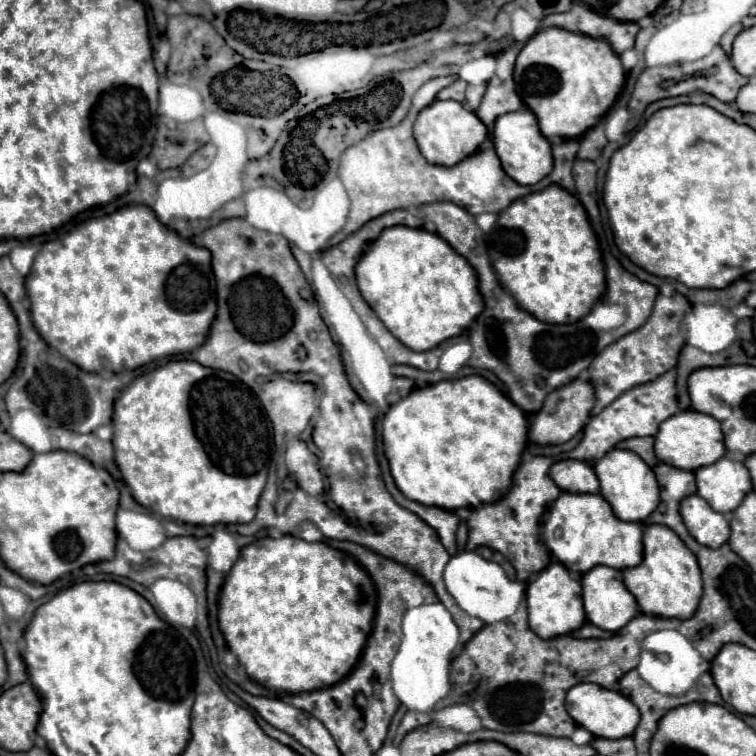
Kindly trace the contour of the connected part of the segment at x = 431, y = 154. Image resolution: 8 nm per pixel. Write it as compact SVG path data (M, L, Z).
M434 101L432 105L424 107L414 123L414 139L418 143L420 153L426 157L428 163L452 167L472 155L486 139L486 125L476 117L474 111L466 109L458 101Z

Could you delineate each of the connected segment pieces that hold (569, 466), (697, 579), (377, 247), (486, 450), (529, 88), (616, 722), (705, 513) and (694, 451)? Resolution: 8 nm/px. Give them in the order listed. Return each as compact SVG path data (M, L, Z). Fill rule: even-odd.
M558 461L550 469L550 477L562 491L568 493L598 493L600 489L600 481L594 473L594 467L586 461Z
M648 525L644 531L644 561L638 567L630 567L622 571L624 583L628 591L636 597L642 613L656 615L656 617L676 617L676 619L690 619L700 603L702 597L702 577L700 567L694 553L682 543L682 539L670 531L666 525Z
M398 225L382 231L382 235L370 245L356 265L356 283L362 297L388 327L388 331L412 351L428 351L446 339L458 337L484 309L474 267L470 267L470 263L458 255L450 243L446 243L436 233L428 233L426 229Z
M468 375L468 377L462 377L462 379L440 381L440 383L434 383L434 385L426 385L422 389L414 389L410 395L406 395L398 403L394 403L384 417L382 439L384 439L384 453L388 457L392 477L396 481L398 489L408 499L424 503L424 505L434 505L434 507L442 507L442 509L448 509L448 511L456 511L460 507L478 507L482 503L494 503L494 501L498 501L506 495L506 491L510 487L510 475L514 475L514 471L520 463L520 457L522 457L522 453L528 445L528 419L526 419L524 411L520 407L516 407L508 397L504 397L500 393L500 389L496 385L492 385L488 379L484 379L480 375Z
M550 27L538 31L520 51L514 69L518 95L538 117L544 137L580 137L610 111L624 87L624 67L606 39Z
M596 683L574 685L566 695L566 709L578 725L588 729L596 737L606 737L606 739L622 739L626 735L632 735L636 725L640 723L640 711L628 697L624 697L618 691L604 689Z
M690 495L680 505L680 515L690 535L706 547L720 547L730 537L728 519L714 511L700 495Z
M692 409L680 411L660 425L656 443L654 443L654 451L656 451L658 459L662 459L664 463L670 463L670 465L674 465L678 469L686 469L686 471L696 471L698 467L704 467L706 463L714 463L720 457L724 457L724 453L726 453L720 423L714 417L692 411Z

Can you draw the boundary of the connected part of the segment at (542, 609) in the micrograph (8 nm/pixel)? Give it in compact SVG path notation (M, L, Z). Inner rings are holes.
M558 561L550 563L544 571L540 571L528 583L526 603L528 603L530 629L542 639L550 639L550 637L572 633L572 631L580 629L584 625L584 621L586 621L586 615L582 611L582 585Z

